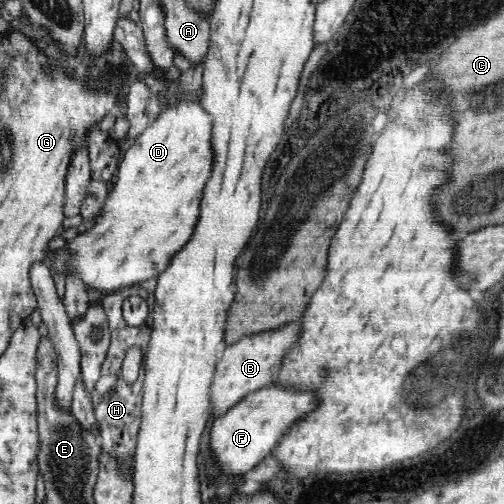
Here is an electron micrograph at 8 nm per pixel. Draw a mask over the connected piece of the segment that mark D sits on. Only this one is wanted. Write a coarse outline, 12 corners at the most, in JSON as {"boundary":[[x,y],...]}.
{"boundary":[[165,108],[124,148],[90,230],[88,292],[156,278],[191,239],[212,117]]}

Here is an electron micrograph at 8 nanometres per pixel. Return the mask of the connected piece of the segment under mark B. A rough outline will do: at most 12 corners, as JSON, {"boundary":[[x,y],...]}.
{"boundary":[[301,318],[223,346],[210,385],[222,416],[269,385]]}

